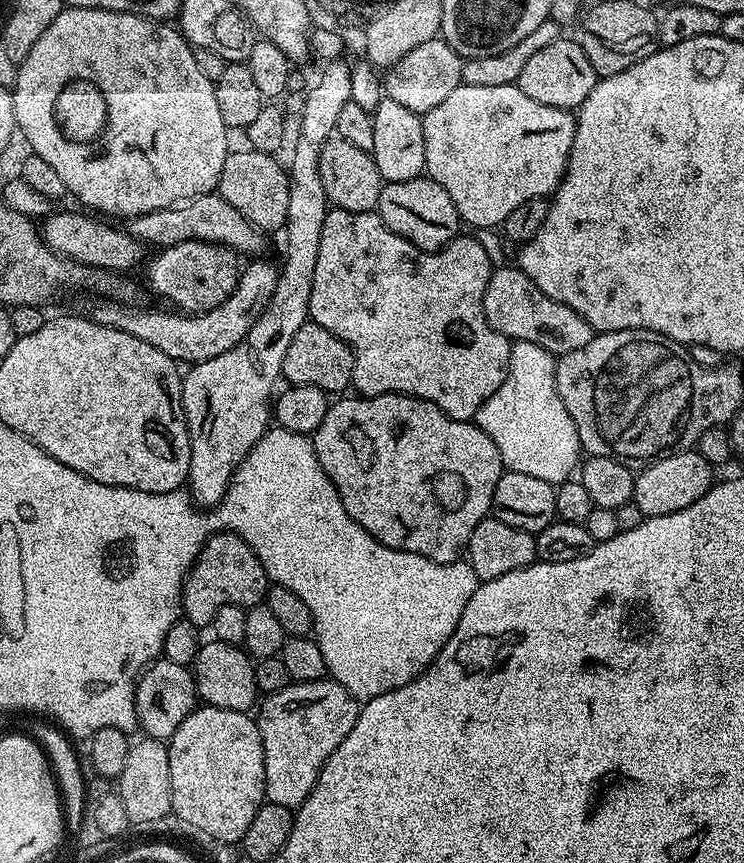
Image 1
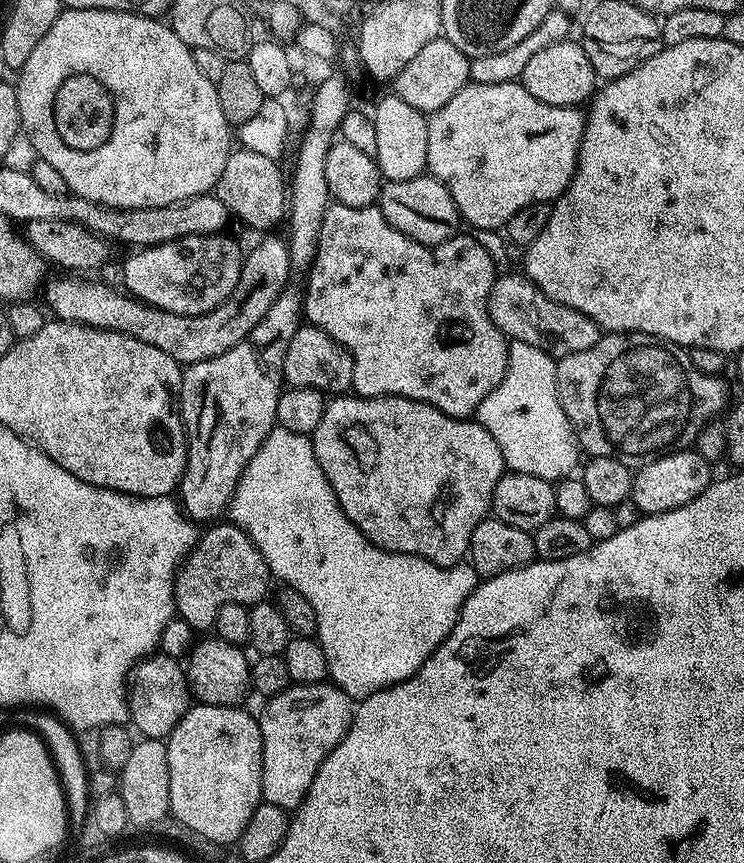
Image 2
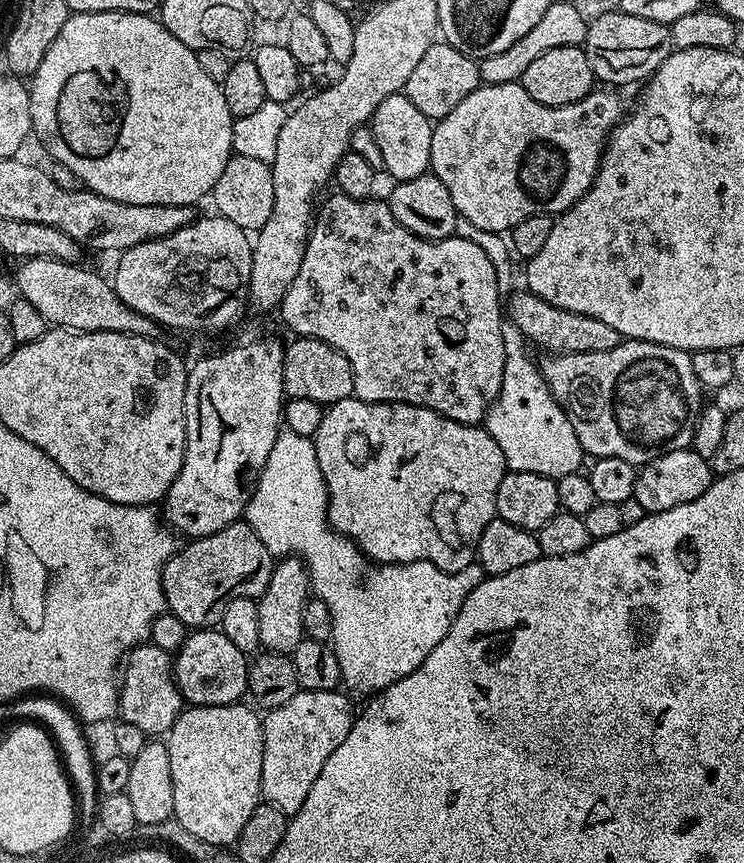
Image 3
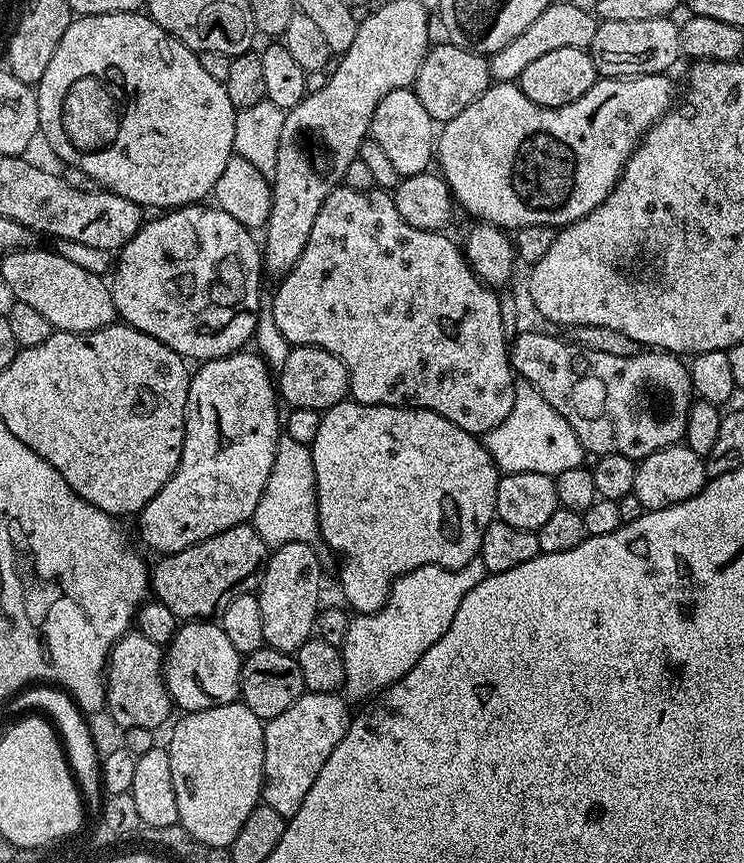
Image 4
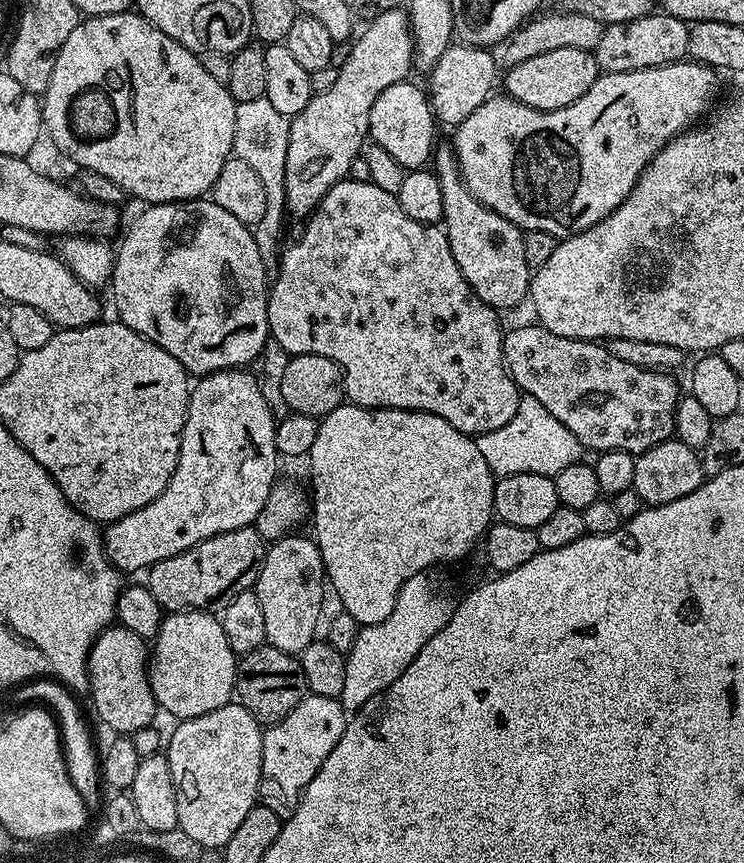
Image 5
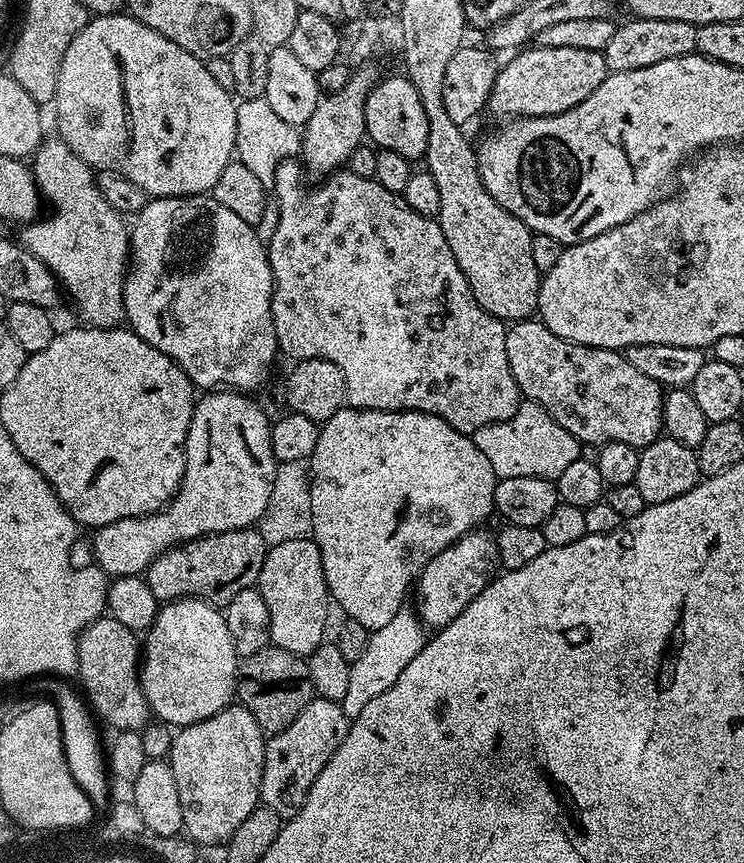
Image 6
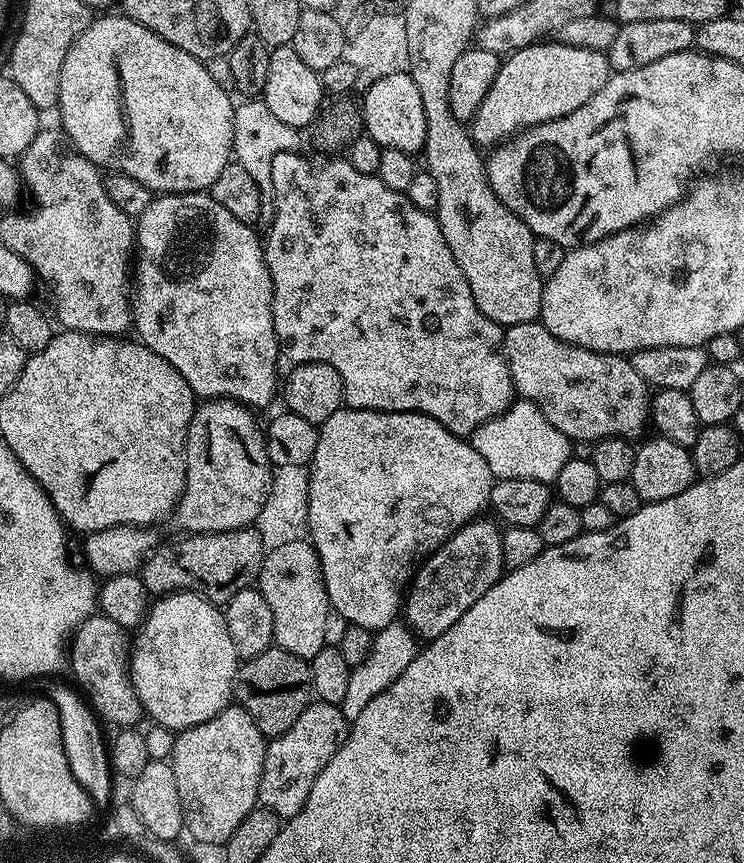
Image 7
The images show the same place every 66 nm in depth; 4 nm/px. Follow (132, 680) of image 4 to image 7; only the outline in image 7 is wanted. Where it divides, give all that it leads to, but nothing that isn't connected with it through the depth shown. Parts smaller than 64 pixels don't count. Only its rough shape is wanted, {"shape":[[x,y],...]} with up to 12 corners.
{"shape":[[87,616],[70,637],[79,691],[105,725],[145,710],[128,675],[130,640]]}

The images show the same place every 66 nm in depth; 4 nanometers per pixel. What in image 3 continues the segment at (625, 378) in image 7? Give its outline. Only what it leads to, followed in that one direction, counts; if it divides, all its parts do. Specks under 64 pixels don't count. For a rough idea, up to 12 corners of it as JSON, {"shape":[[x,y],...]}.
{"shape":[[624,338],[548,354],[589,457],[643,466],[691,445],[689,353]]}

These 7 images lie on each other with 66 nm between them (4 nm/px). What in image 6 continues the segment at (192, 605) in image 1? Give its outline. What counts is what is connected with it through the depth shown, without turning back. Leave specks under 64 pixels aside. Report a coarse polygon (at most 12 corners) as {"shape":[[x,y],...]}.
{"shape":[[255,527],[166,549],[146,579],[158,601],[223,606],[259,581]]}

